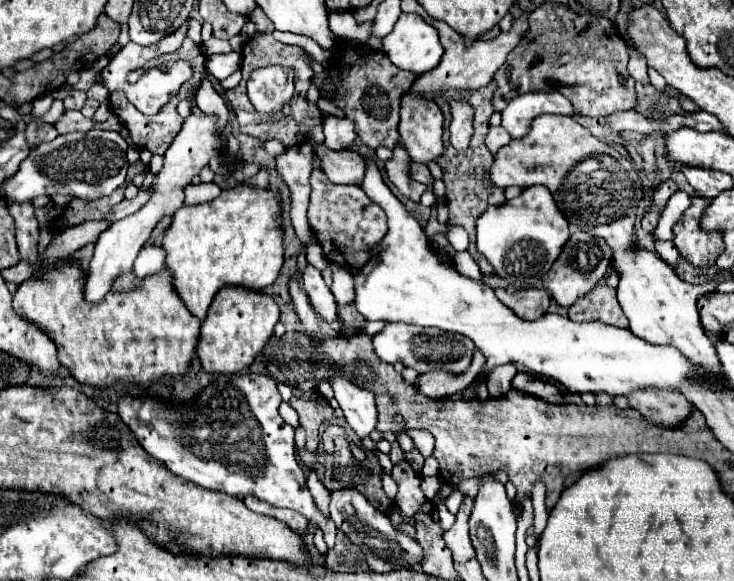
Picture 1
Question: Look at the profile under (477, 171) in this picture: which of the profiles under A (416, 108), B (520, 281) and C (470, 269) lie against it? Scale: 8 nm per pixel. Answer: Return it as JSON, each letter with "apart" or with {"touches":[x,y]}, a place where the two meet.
{"A":{"touches":[440,154]},"B":{"touches":[475,236]},"C":{"touches":[475,261]}}

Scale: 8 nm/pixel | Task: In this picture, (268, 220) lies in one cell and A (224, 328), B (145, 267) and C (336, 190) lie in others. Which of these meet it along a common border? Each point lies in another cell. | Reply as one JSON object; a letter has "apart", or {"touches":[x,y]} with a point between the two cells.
{"A":{"touches":[228,285]},"B":{"touches":[166,254]},"C":"apart"}

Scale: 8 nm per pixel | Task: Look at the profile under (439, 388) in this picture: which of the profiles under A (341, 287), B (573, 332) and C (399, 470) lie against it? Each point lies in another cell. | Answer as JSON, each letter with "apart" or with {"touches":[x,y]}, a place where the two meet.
{"A":"apart","B":{"touches":[482,356]},"C":"apart"}

